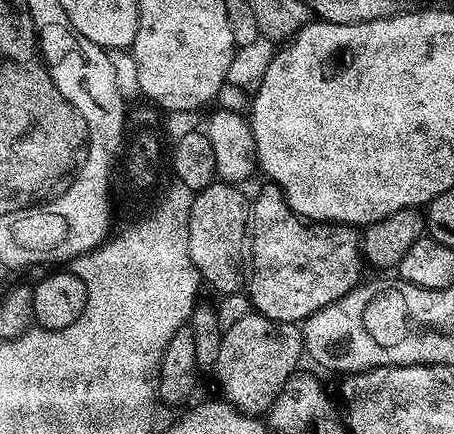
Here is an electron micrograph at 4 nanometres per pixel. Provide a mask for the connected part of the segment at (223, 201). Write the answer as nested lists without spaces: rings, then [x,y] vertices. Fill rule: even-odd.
[[[210,183],[196,194],[189,213],[189,257],[193,257],[200,280],[223,295],[242,292],[249,278],[249,199],[239,191],[242,190],[233,183]]]

